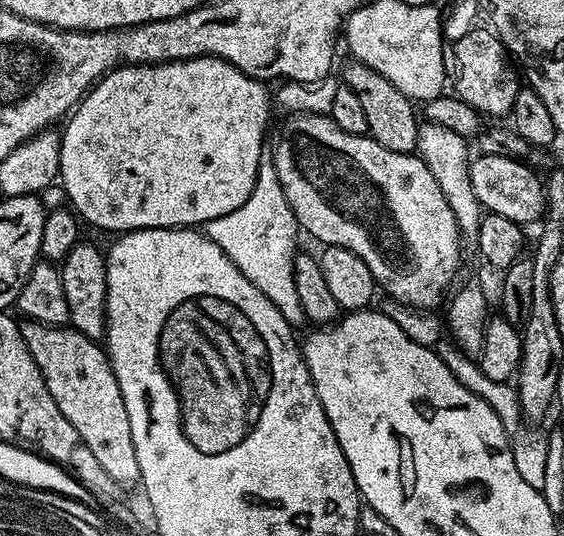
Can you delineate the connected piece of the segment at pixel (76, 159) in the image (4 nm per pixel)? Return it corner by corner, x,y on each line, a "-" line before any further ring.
194,56
188,60
167,60
163,64
124,64
120,67
111,69
111,71
108,72
102,80
98,81
98,83
92,87
91,91
79,101
77,107
70,113
69,119
66,121
66,124
68,123
67,129
62,129
61,132
59,180
61,181
64,190
67,192
67,200
76,217
78,217
84,225
92,224
93,227
101,228
105,232
122,234
124,232
136,232
142,228
189,228
192,226
205,226
213,218
221,218
221,214
229,214
229,210
237,210
237,206
241,206
241,202
245,202
245,198
249,198
249,194
253,194
253,186
257,182
257,170
259,169
259,164
265,159
265,152
263,152
263,135
267,132
267,119
271,116
271,100
273,104
272,93
270,96
270,94
267,93
267,88
268,85
264,83
264,81
254,80
251,76
247,76
228,60
222,60
216,56

